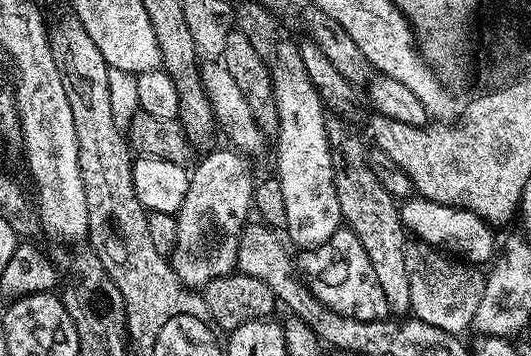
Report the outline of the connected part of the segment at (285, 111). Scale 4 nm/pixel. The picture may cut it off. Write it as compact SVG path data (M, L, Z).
M282 44L276 54L277 66L272 66L272 79L275 103L278 105L279 129L275 138L277 144L277 173L275 179L281 185L283 191L283 203L287 207L287 223L284 232L289 233L288 240L301 248L301 251L317 249L331 235L335 235L342 228L341 208L339 207L339 195L335 191L335 171L333 160L329 150L329 127L327 124L327 110L321 101L317 89L311 83L307 71L303 67L303 59L299 55L297 45Z

